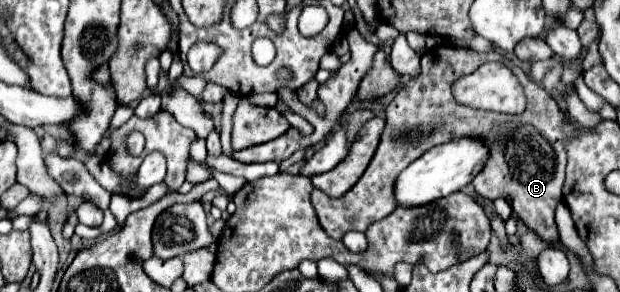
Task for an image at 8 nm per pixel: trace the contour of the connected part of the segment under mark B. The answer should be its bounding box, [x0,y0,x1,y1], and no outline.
[311,43,565,241]

